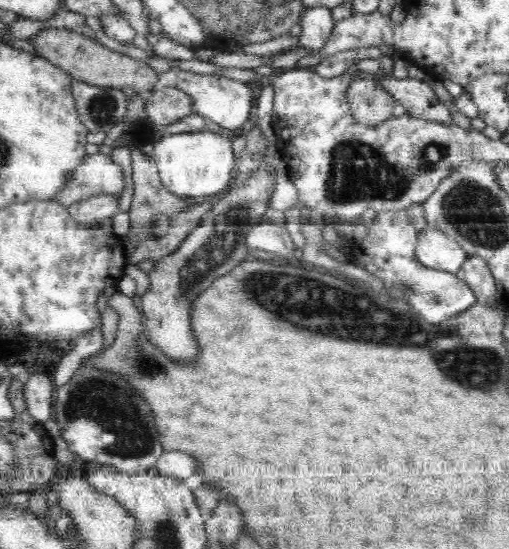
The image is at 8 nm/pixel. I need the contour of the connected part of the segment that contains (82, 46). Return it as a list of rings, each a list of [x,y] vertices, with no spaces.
[[[45,28],[30,40],[38,50],[37,56],[57,65],[65,72],[70,72],[74,80],[82,80],[83,83],[90,83],[93,86],[131,88],[135,92],[143,92],[143,90],[153,92],[153,86],[160,78],[160,74],[153,68],[149,68],[147,64],[125,54],[113,52],[90,37],[84,36],[81,32],[65,28]]]

